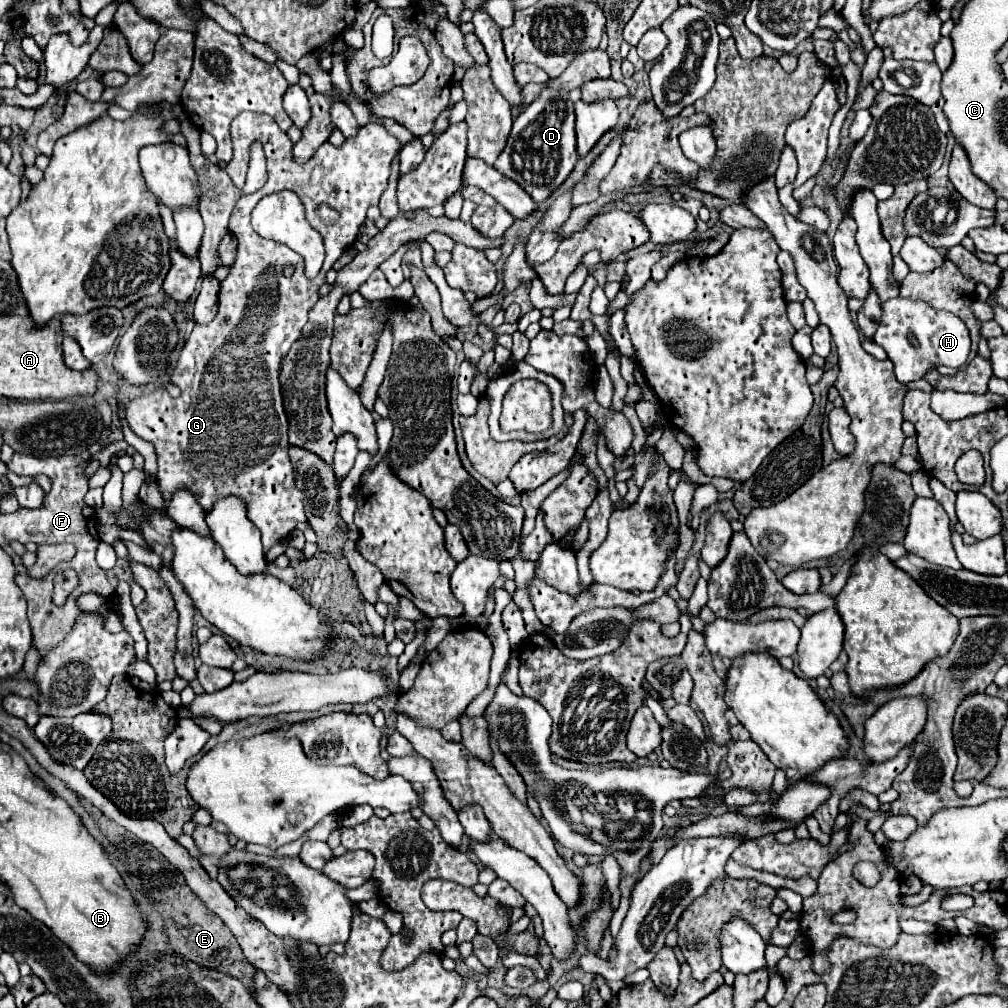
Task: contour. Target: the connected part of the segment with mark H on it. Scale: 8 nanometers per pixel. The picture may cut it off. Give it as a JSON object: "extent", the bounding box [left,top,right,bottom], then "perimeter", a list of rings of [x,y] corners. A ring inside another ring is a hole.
{"extent":[873,296,971,384],"perimeter":[[[901,296],[883,302],[881,310],[883,314],[879,320],[879,328],[873,334],[873,342],[887,352],[889,360],[895,366],[895,376],[899,382],[909,384],[913,380],[921,380],[929,370],[937,370],[942,365],[959,368],[961,364],[965,364],[971,340],[967,326],[955,314],[947,310],[935,310],[923,300],[911,300]],[[909,330],[913,330],[913,334],[917,336],[918,346],[911,346],[911,342],[907,340]]]}

